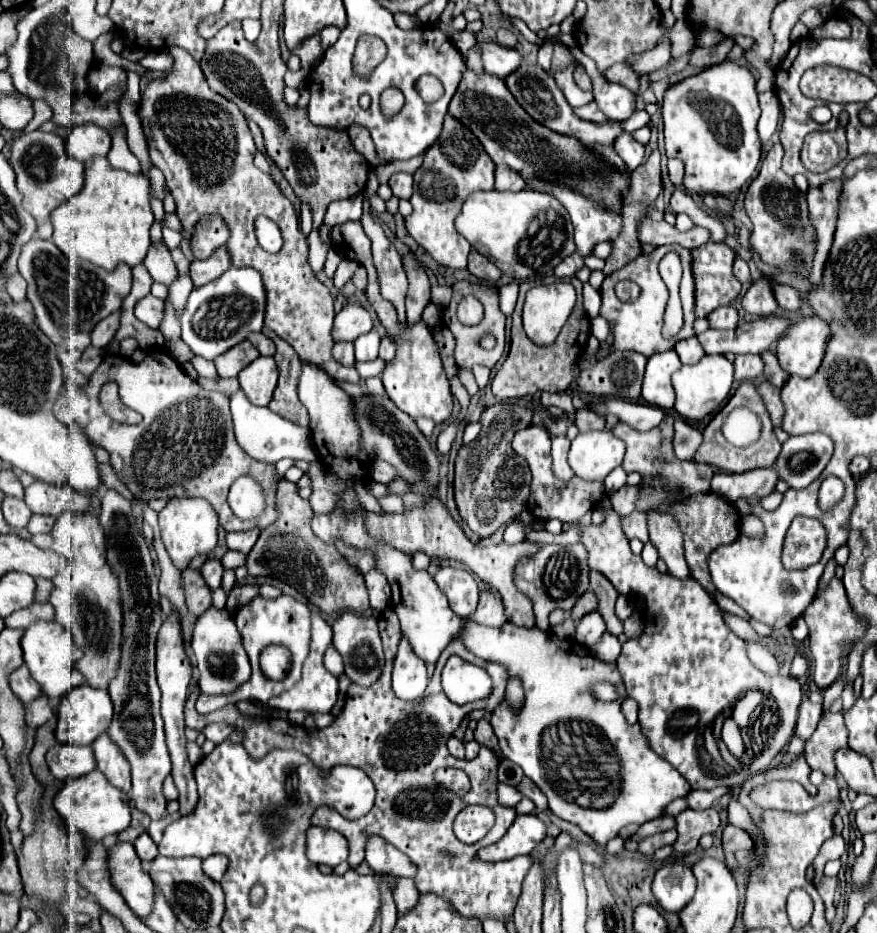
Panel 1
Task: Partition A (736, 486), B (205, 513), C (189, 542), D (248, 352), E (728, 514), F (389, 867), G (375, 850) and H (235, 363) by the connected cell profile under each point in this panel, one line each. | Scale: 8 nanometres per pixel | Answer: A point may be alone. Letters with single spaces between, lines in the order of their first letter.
A
B C
D H
E
F G

